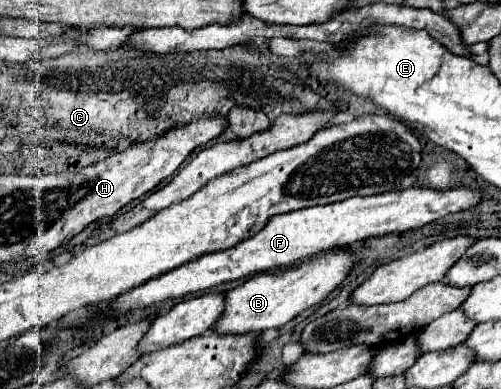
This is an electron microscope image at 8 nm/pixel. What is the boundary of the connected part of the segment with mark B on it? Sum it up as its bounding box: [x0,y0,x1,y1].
[214,251,358,333]

